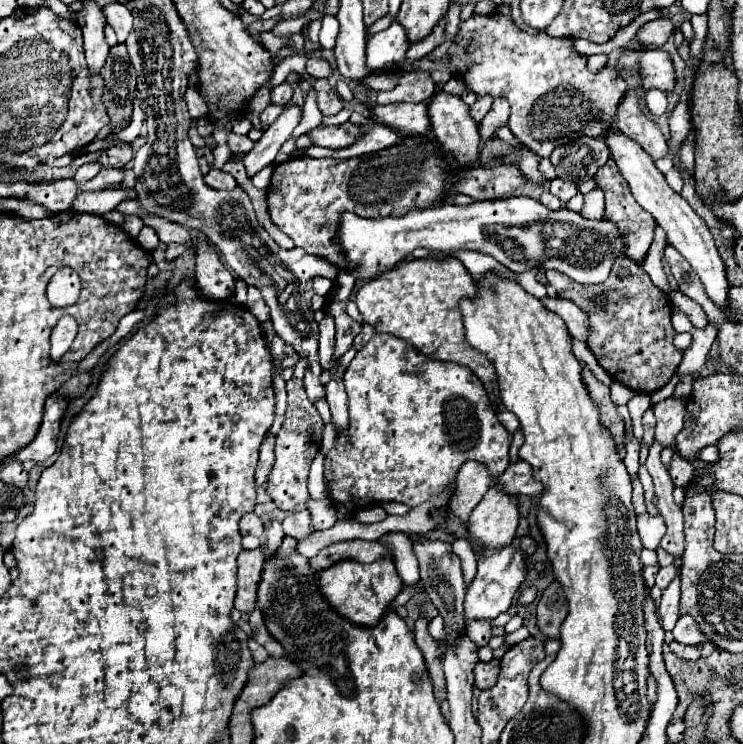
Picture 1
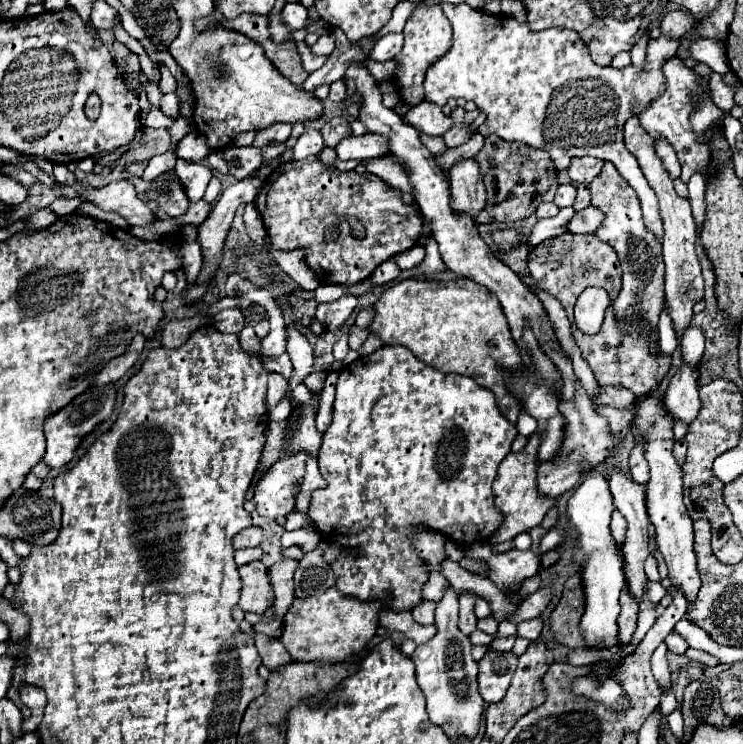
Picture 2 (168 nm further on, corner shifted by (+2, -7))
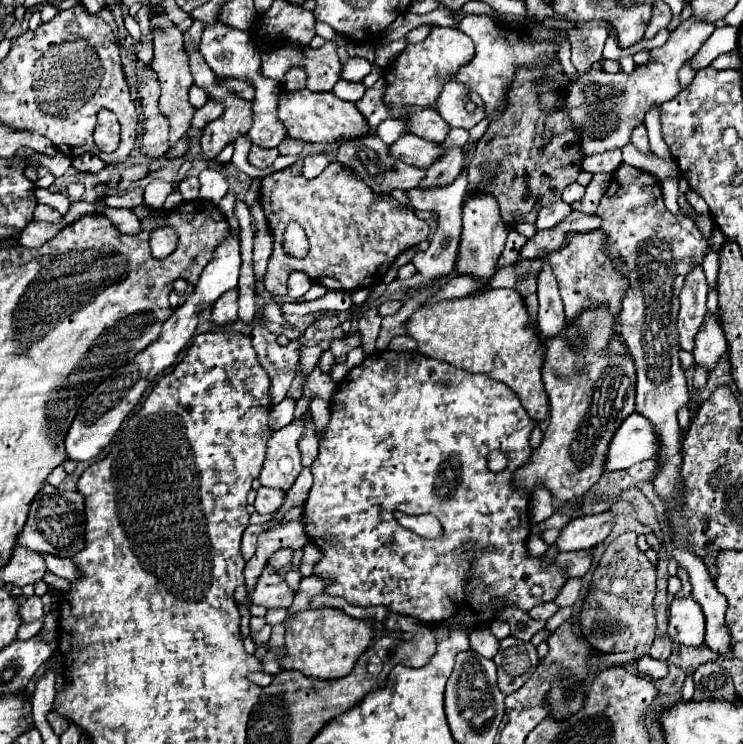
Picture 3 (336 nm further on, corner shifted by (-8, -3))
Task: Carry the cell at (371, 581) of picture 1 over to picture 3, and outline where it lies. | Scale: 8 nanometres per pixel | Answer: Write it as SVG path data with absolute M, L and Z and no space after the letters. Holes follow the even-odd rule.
M307 609L285 619L285 653L279 655L285 671L301 671L311 679L341 679L355 667L359 655L373 639L371 621L353 619L341 609Z

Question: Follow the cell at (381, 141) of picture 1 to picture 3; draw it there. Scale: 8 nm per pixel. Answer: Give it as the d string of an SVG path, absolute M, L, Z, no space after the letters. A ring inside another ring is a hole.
M463 171L455 183L447 185L447 187L439 187L439 189L411 189L407 191L407 195L411 197L411 207L413 209L425 209L425 211L435 211L439 215L439 227L433 233L433 239L429 243L427 251L417 253L415 257L411 257L411 263L417 267L417 271L429 279L441 279L451 275L451 271L455 269L455 259L457 259L457 245L459 245L459 237L461 237L461 205L463 205L463 197L465 197L465 187L467 187L467 171Z

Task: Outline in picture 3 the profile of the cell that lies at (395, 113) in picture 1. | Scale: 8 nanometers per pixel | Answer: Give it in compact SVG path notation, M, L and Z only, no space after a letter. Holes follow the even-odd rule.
M449 81L439 97L439 115L451 125L451 127L461 127L461 129L471 129L475 127L481 119L485 119L485 109L477 107L473 113L465 109L469 101L469 89L463 83Z

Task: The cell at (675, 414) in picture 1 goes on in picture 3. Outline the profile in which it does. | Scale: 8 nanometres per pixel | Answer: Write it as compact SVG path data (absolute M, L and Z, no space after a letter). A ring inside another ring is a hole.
M707 313L705 321L695 337L695 365L703 365L707 369L713 369L717 361L727 351L727 339L721 327L721 317L717 313Z

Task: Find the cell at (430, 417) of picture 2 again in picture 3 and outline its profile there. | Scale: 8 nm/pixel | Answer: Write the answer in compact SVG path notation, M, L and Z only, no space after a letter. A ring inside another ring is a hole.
M377 351L373 355L367 355L367 359L351 369L337 385L335 395L331 397L331 417L325 427L325 437L319 441L319 455L315 457L311 465L313 473L313 487L309 491L309 497L303 507L303 531L307 533L309 541L321 549L321 559L315 563L315 575L319 579L327 581L327 593L335 597L347 599L351 605L359 607L371 607L371 605L385 605L389 611L413 617L421 621L423 625L459 625L465 623L467 627L479 629L485 623L491 623L495 617L495 611L501 607L519 607L523 611L533 609L539 603L553 601L561 587L567 583L565 571L555 565L555 561L545 563L543 557L531 557L527 551L527 537L531 533L531 517L529 517L529 495L527 491L517 491L513 487L513 473L515 469L523 467L531 459L531 447L529 447L529 435L535 427L535 421L529 419L527 411L523 409L519 397L503 383L493 381L491 377L483 373L467 373L463 369L451 367L443 361L429 359L421 353L395 353L395 351ZM495 449L507 451L509 467L501 473L493 473L487 467L487 455ZM395 511L407 513L407 515L425 515L431 513L439 519L443 527L443 535L437 539L425 539L417 533L401 527L395 519ZM541 585L543 595L533 597L531 587Z

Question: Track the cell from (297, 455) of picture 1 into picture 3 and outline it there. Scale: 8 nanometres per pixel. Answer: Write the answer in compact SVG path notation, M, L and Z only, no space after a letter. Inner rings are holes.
M261 487L257 491L257 499L255 499L255 511L259 515L267 515L267 513L275 513L285 501L285 495L281 491L275 491L271 487Z

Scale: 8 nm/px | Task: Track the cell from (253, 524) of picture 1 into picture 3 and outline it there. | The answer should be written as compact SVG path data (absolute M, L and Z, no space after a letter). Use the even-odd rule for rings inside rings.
M249 525L243 533L243 543L241 543L241 553L243 553L243 559L249 561L253 555L255 555L255 547L257 547L257 537L259 537L259 531L267 527L267 525Z

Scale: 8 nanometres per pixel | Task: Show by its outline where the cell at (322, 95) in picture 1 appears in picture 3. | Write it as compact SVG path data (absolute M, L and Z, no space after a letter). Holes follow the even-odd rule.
M367 135L363 139L353 139L353 141L343 141L337 147L337 161L355 171L377 195L389 195L393 189L409 191L411 187L417 187L419 181L425 177L425 171L419 171L417 167L411 167L399 159L395 159L389 153L389 147L377 137L377 135Z

